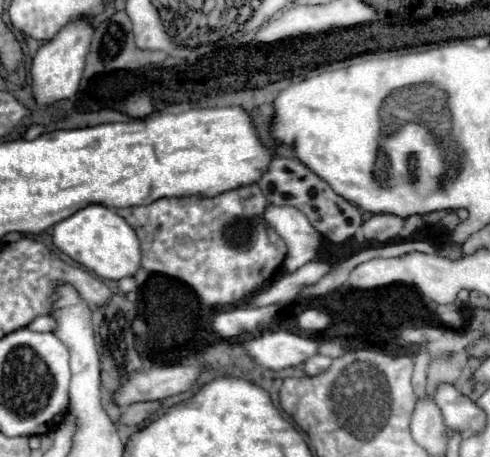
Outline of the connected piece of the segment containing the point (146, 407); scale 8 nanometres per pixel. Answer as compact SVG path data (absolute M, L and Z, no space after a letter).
M134 403L126 409L122 409L118 421L122 425L142 425L142 423L146 423L146 419L152 413L156 413L158 407L160 407L160 403Z

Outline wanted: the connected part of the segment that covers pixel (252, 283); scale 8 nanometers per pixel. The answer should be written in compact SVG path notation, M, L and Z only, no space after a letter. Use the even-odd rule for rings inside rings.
M256 183L238 187L216 197L190 195L190 197L172 197L158 199L146 207L128 207L116 209L116 213L136 231L142 251L142 267L152 273L164 273L188 283L204 305L236 305L242 303L244 297L258 291L268 283L268 279L276 273L280 263L286 257L286 245L278 235L278 241L272 241L274 233L266 227L262 219L262 211L266 207L266 199L262 199L262 191Z

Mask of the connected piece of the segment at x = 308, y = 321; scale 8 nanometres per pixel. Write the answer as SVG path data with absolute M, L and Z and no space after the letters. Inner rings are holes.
M308 309L298 317L298 323L302 323L302 329L306 331L322 331L326 329L326 315L316 309Z

